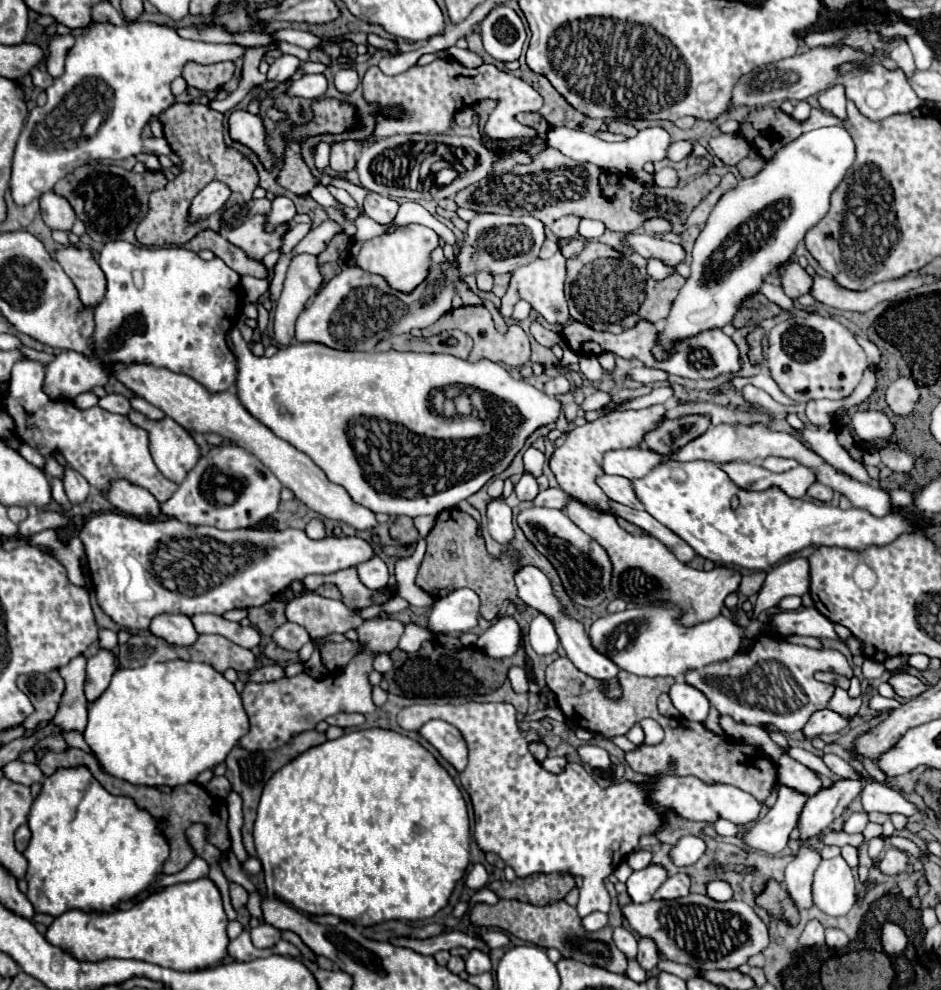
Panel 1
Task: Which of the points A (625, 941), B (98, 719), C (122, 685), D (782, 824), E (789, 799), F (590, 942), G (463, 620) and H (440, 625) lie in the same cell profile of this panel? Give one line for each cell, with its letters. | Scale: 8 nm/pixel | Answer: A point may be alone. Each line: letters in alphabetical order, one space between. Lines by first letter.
A
B C
D E
F
G H

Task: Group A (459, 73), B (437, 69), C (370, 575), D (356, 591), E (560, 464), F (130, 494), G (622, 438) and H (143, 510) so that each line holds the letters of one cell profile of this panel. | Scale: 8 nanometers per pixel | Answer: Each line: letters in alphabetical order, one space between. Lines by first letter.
A B
C
D
E G
F H

